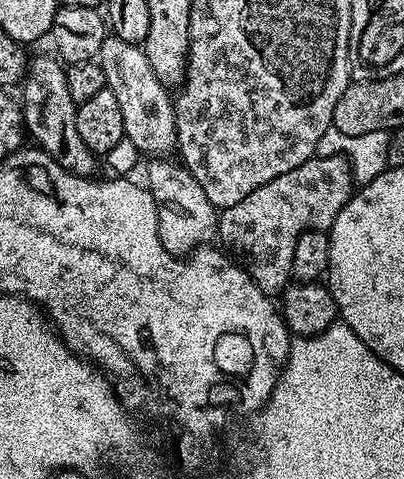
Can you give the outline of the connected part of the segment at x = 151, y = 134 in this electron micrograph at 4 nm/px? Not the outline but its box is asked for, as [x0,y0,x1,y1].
[98,35,175,158]

